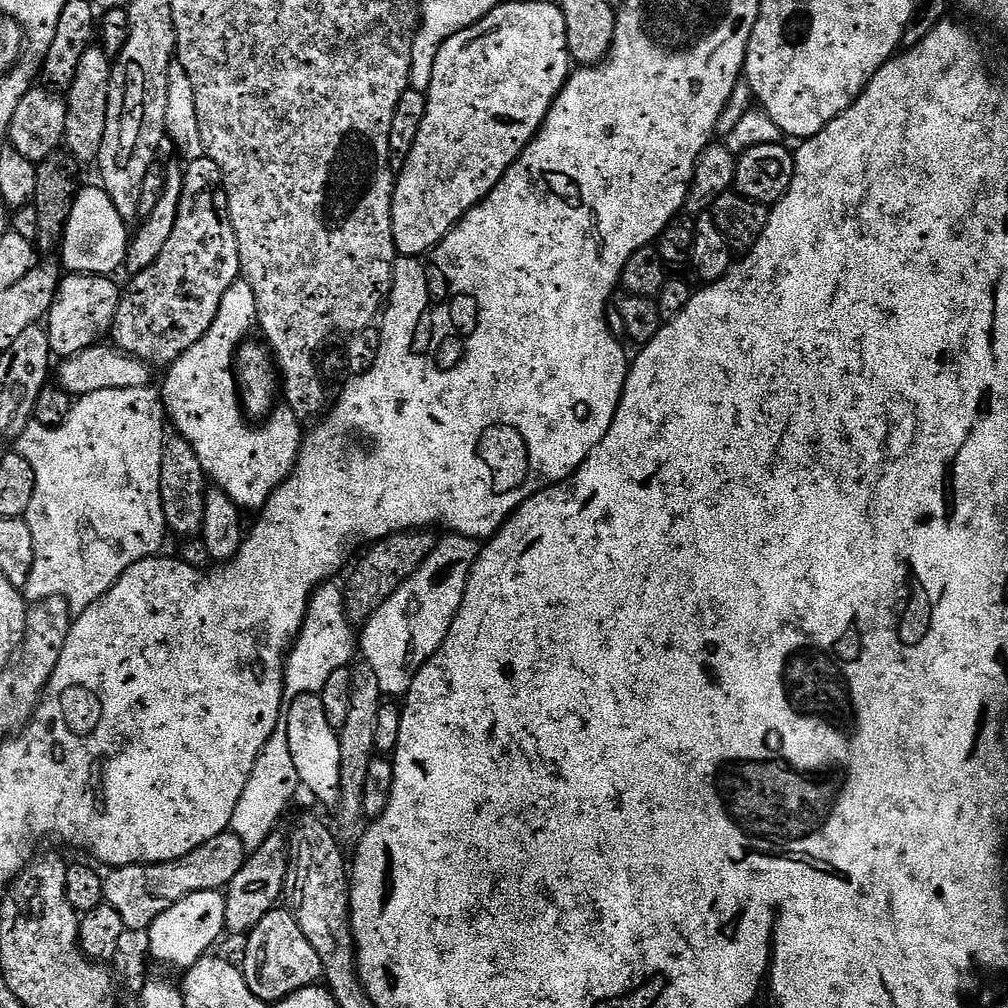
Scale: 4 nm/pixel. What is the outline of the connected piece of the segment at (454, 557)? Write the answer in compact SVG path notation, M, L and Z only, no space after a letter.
M448 534L445 540L437 543L422 567L409 576L391 598L382 602L369 620L363 621L364 633L359 633L358 648L363 663L378 674L378 686L385 697L407 697L422 666L442 646L464 601L468 579L480 550L481 545L475 539Z

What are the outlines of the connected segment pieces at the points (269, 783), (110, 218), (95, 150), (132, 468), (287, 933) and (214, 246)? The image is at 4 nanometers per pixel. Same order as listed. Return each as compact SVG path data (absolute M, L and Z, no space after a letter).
M280 719L278 726L274 726L274 734L262 746L258 758L254 762L254 770L250 774L250 782L246 782L246 790L242 790L242 798L238 806L234 806L230 831L238 838L242 838L242 846L246 850L260 848L268 839L272 832L277 831L280 819L284 816L284 811L288 808L288 803L296 796L296 791L301 791L302 785L298 778L298 770L294 770L294 757L290 754L290 738L288 737L287 719Z
M84 186L76 193L74 210L70 210L70 222L66 226L62 241L62 264L72 274L111 277L116 274L112 272L125 267L130 228L122 214L118 214L110 194L104 191L103 187L95 187Z
M103 47L88 48L86 54L82 54L82 62L78 62L74 82L66 90L68 113L64 144L71 156L84 166L95 165L100 159L102 138L106 134L106 110L112 81L112 66L113 61L104 52Z
M155 387L131 388L130 390L98 390L89 396L79 397L73 403L66 422L62 422L57 428L47 428L44 424L30 423L20 436L18 451L20 455L34 466L34 498L30 498L30 506L26 513L26 519L30 526L30 534L34 534L34 570L30 570L30 582L26 589L29 601L39 602L51 596L60 597L68 604L73 613L79 614L88 608L98 598L102 598L122 578L130 566L142 562L151 556L161 555L166 537L168 523L162 510L162 494L160 493L160 479L162 478L162 458L164 457L164 424L166 428L166 413L164 402L159 391Z
M277 906L258 922L251 932L247 933L248 949L244 952L242 971L250 990L258 994L258 998L275 1002L284 1000L303 988L313 987L323 977L324 967L310 942L306 942L306 934L298 926L296 917L291 911Z
M193 160L184 168L184 189L170 242L166 242L162 254L158 254L158 258L149 268L131 277L128 288L132 293L129 296L128 293L121 295L116 322L110 329L115 347L131 353L132 356L139 356L153 365L171 365L172 361L186 354L186 350L190 350L190 346L194 346L194 342L198 342L198 338L202 338L206 330L210 330L218 314L222 294L226 294L226 290L230 290L233 282L241 279L241 276L238 238L230 222L228 195L224 189L222 170L218 162L213 160Z

